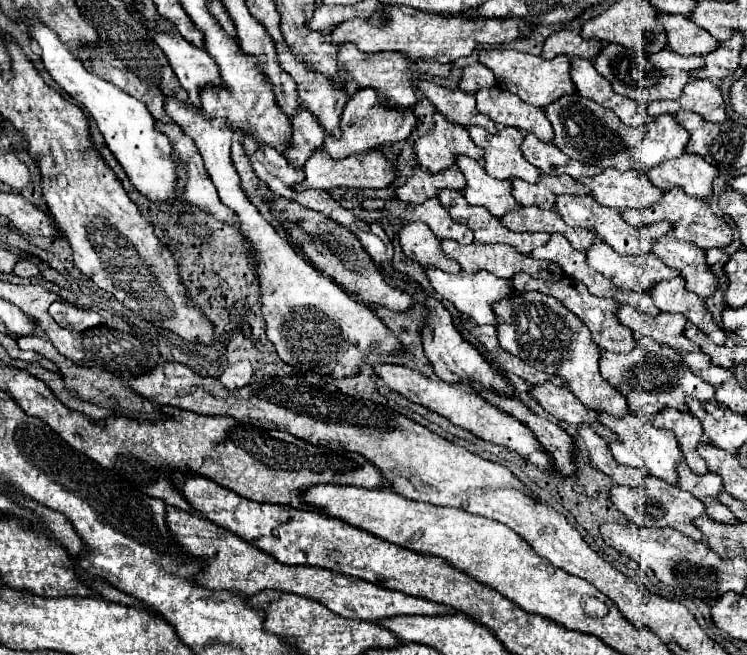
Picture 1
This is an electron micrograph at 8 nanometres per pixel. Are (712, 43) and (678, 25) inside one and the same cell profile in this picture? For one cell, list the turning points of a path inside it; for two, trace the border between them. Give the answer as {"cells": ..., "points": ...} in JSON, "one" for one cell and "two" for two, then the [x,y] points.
{"cells":"one","points":[[695,43],[688,31]]}

